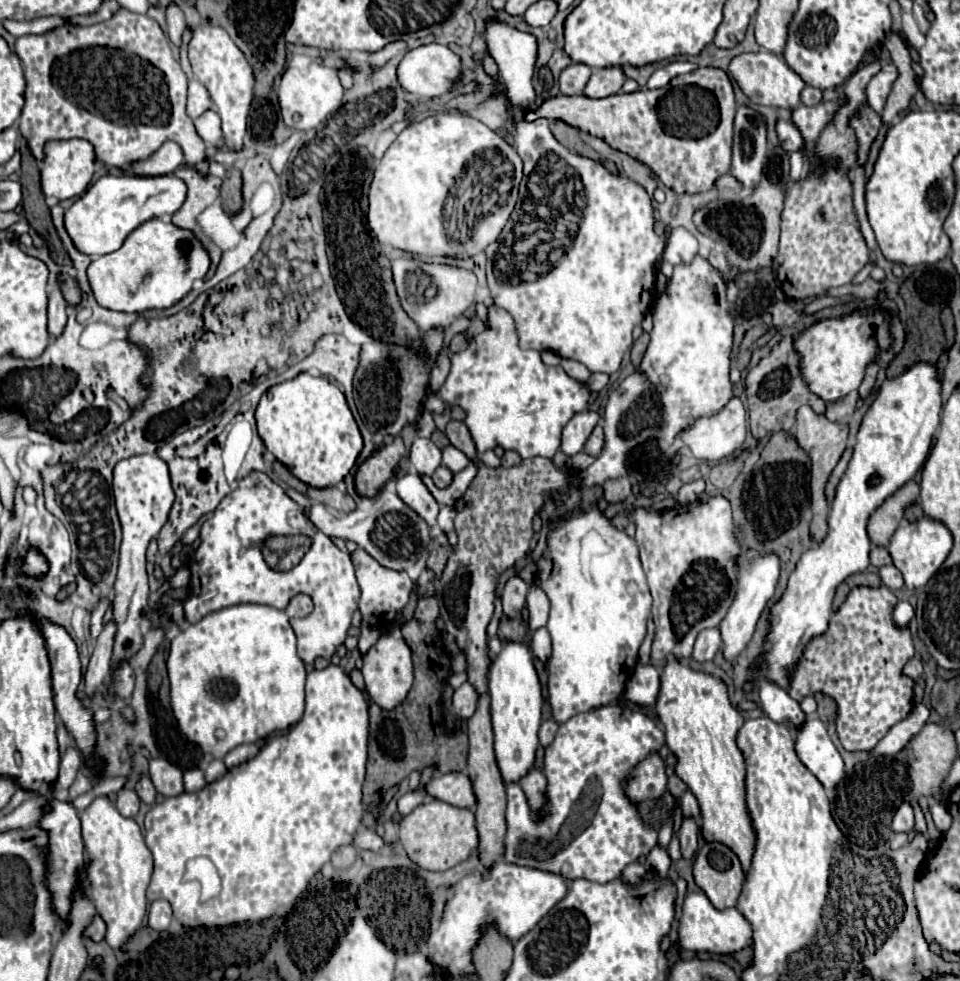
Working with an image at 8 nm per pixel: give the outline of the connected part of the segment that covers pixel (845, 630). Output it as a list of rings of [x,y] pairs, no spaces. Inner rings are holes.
[[[852,588],[844,604],[854,612],[856,626],[848,608],[840,606],[830,618],[830,628],[822,636],[812,638],[804,650],[790,682],[788,694],[794,700],[816,692],[836,700],[836,732],[844,750],[872,750],[894,724],[912,712],[914,680],[902,674],[902,666],[914,656],[914,644],[910,630],[898,628],[892,620],[896,598],[892,602],[890,590],[886,600],[888,604],[872,608],[874,618],[870,628],[870,588]]]

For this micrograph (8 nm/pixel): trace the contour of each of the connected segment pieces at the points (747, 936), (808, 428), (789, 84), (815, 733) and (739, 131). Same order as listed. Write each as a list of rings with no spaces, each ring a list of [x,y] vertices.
[[[690,892],[684,900],[680,932],[680,944],[684,950],[710,952],[710,954],[734,954],[752,946],[752,926],[744,920],[744,914],[732,906],[728,910],[716,910],[704,892]]]
[[[800,406],[796,412],[796,440],[798,446],[802,450],[806,450],[806,454],[812,460],[812,468],[810,468],[810,508],[812,508],[812,522],[810,522],[810,536],[816,542],[822,542],[824,536],[828,534],[828,502],[824,498],[824,486],[826,480],[832,472],[832,468],[836,466],[836,462],[840,460],[844,448],[846,448],[846,438],[848,438],[848,426],[838,424],[838,422],[830,422],[824,414],[816,414],[810,406]]]
[[[746,52],[732,58],[728,72],[740,86],[740,90],[754,102],[772,108],[796,108],[800,106],[800,92],[806,86],[804,80],[784,62],[782,56],[772,52]]]
[[[808,718],[796,734],[796,754],[802,764],[820,780],[824,788],[836,788],[836,784],[844,778],[844,762],[828,738],[824,724],[818,718]]]
[[[738,106],[734,120],[734,148],[730,174],[744,188],[756,188],[762,176],[764,160],[766,160],[766,122],[756,110],[748,106]]]

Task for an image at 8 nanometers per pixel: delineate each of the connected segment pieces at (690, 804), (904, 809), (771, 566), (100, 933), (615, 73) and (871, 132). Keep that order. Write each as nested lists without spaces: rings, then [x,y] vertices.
[[[686,790],[682,794],[681,808],[684,812],[684,816],[694,816],[694,818],[700,818],[700,808],[698,808],[698,802],[694,798],[694,794],[690,790]]]
[[[904,802],[896,810],[891,828],[894,832],[906,832],[906,834],[910,834],[914,830],[914,808],[910,806],[910,802]]]
[[[742,552],[738,558],[738,594],[726,614],[726,618],[720,622],[720,638],[722,638],[722,656],[724,660],[732,662],[750,642],[756,622],[764,608],[772,602],[776,582],[780,576],[780,560],[778,556],[758,556],[754,552]]]
[[[94,916],[94,920],[90,922],[90,926],[84,930],[84,936],[92,938],[94,942],[100,942],[100,940],[104,940],[104,934],[106,934],[104,920],[100,916]]]
[[[620,66],[600,68],[600,70],[592,72],[592,76],[584,88],[584,94],[588,98],[606,98],[606,96],[618,94],[624,82],[626,82],[626,74],[622,72]]]
[[[862,106],[862,114],[858,118],[852,118],[850,124],[858,138],[858,164],[866,164],[870,144],[882,126],[880,116],[870,106]]]

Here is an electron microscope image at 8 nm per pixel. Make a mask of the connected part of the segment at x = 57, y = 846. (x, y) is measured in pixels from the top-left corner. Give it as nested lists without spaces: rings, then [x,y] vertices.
[[[52,798],[52,812],[48,812],[42,820],[40,826],[50,832],[50,848],[48,848],[48,890],[52,892],[54,900],[54,910],[56,914],[66,920],[70,912],[70,900],[74,886],[78,882],[78,868],[84,864],[84,844],[82,844],[82,834],[80,834],[80,820],[76,816],[76,810],[70,802],[60,802]]]

